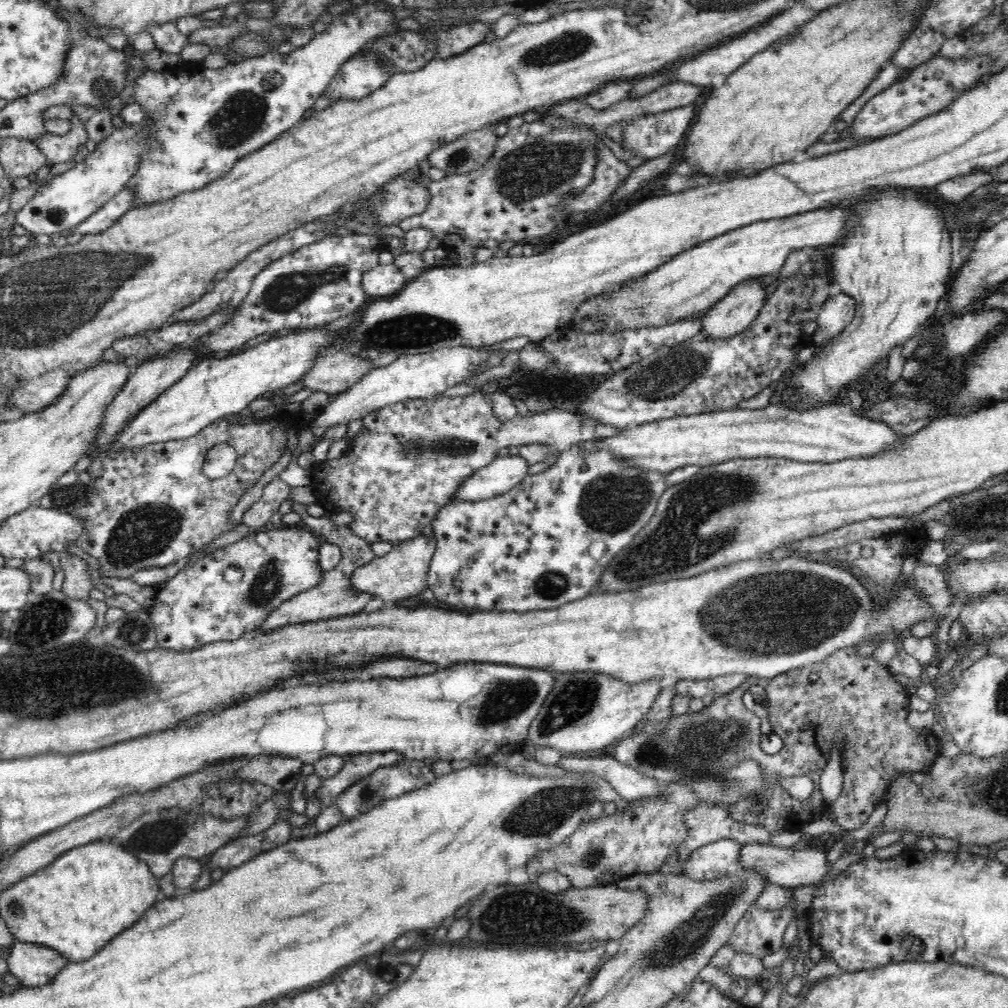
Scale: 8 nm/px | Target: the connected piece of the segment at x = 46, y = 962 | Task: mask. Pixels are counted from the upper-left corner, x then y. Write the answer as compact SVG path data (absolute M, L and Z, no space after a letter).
M16 940L9 946L5 960L13 978L29 987L48 984L61 968L71 962L52 948Z

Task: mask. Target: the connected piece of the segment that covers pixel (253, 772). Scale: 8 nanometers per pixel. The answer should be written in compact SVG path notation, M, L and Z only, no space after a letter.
M261 754L248 760L244 768L236 772L236 779L264 783L276 793L287 792L300 782L304 765L305 762L298 758Z

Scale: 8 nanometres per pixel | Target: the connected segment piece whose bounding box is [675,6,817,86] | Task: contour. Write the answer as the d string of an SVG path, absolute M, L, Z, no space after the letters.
M795 6L790 10L784 10L782 13L774 16L766 23L742 32L736 37L725 40L720 45L712 47L698 55L686 58L677 68L677 81L683 83L692 83L696 86L710 86L714 74L729 75L734 72L741 64L752 58L754 53L760 52L775 43L777 40L791 37L791 34L805 22L808 22L817 12L814 9L803 9L801 6Z

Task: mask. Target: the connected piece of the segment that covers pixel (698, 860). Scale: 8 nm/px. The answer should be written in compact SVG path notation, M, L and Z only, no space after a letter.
M724 839L695 848L683 864L681 872L692 880L714 880L737 867L742 844Z

